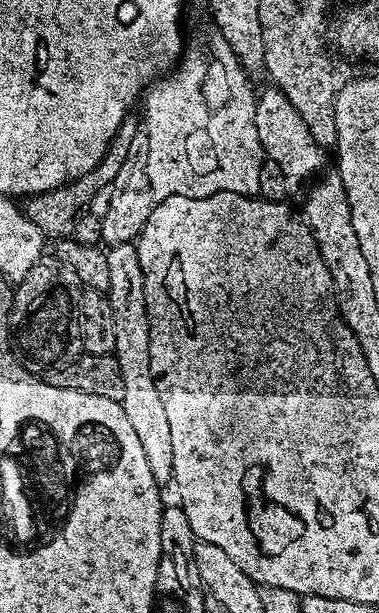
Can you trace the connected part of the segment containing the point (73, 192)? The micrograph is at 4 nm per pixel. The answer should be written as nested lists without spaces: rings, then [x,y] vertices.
[[[131,123],[122,124],[115,137],[109,142],[108,151],[99,165],[91,169],[89,173],[80,175],[79,178],[73,179],[70,183],[64,183],[63,186],[51,188],[43,194],[37,194],[24,200],[25,216],[38,227],[46,240],[58,241],[72,236],[75,221],[79,221],[79,217],[88,212],[89,206],[92,205],[92,199],[97,194],[104,192],[112,184],[115,173],[119,173],[123,161],[133,149],[134,137],[135,129]]]

